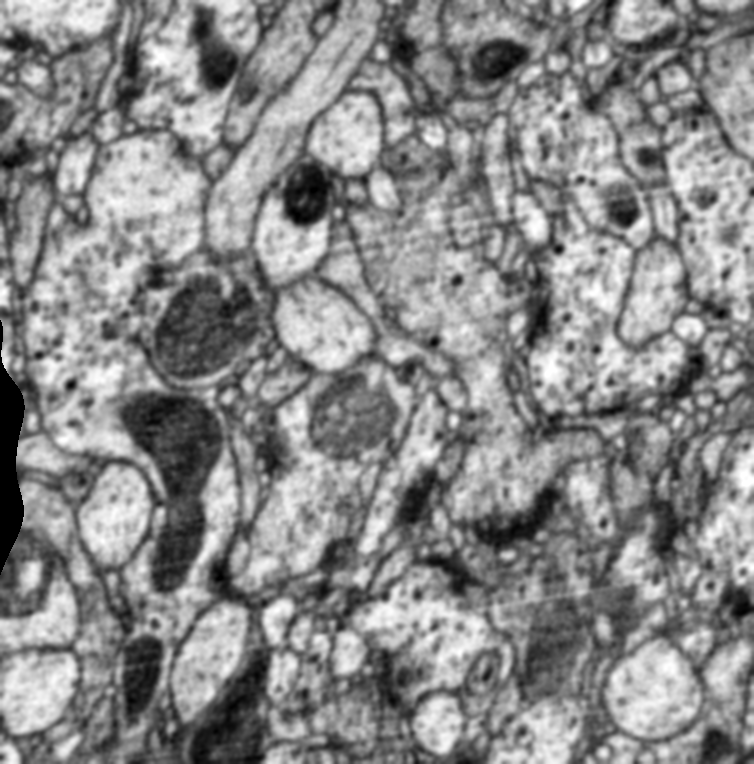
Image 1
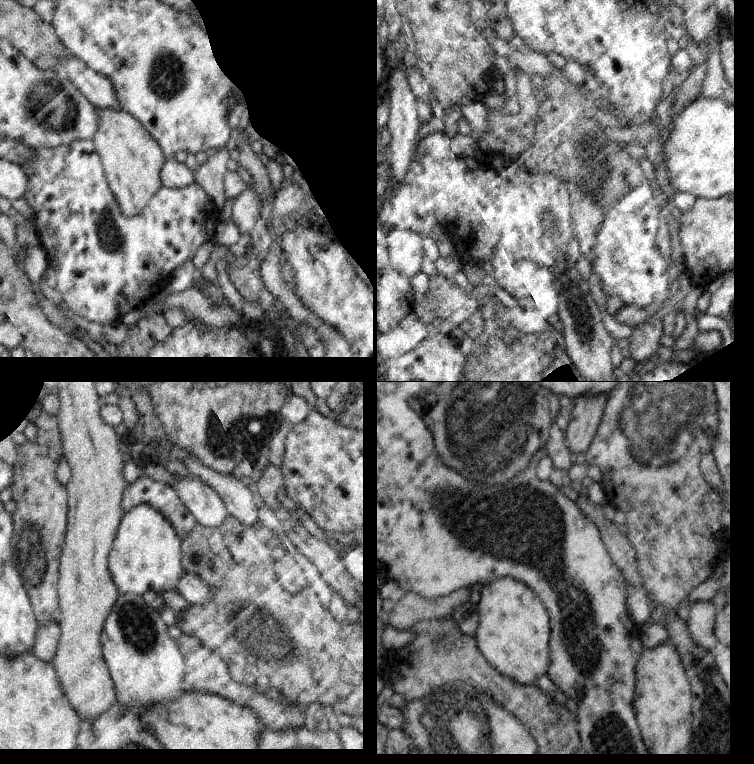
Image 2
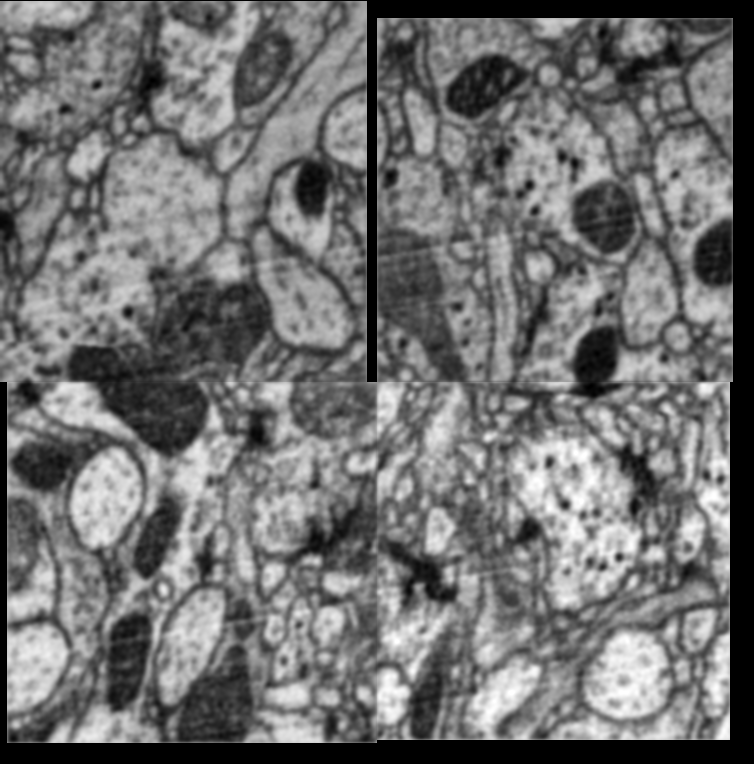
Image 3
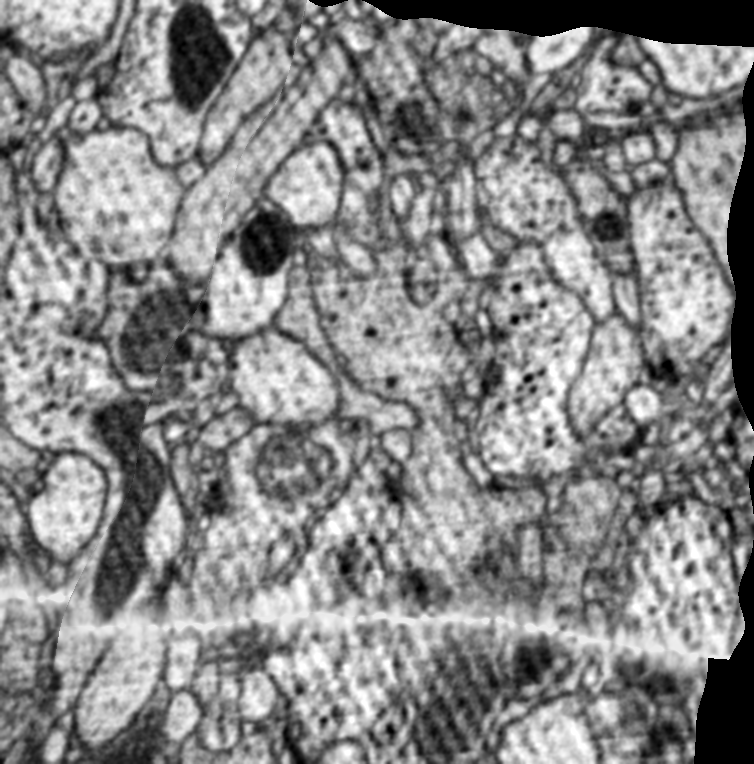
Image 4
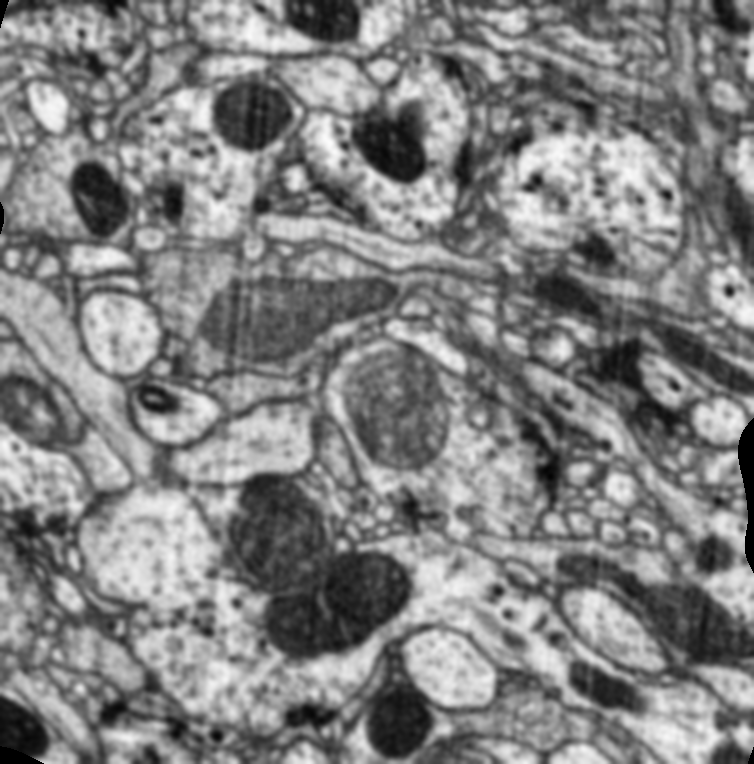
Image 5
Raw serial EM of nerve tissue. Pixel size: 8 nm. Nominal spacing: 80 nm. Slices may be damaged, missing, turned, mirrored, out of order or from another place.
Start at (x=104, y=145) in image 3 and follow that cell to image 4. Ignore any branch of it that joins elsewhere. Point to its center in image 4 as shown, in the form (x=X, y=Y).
(x=47, y=164)

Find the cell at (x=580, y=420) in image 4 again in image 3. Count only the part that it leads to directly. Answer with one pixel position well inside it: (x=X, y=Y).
(x=650, y=299)

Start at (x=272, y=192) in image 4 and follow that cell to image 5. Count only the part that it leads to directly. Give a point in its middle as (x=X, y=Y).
(x=120, y=331)

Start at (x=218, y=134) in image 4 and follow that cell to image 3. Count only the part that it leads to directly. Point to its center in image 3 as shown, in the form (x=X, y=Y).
(x=267, y=70)

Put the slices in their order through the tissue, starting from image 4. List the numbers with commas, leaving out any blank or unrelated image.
4, 1, 2, 3, 5

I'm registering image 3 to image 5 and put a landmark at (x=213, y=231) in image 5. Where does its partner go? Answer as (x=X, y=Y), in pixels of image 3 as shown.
(x=476, y=207)

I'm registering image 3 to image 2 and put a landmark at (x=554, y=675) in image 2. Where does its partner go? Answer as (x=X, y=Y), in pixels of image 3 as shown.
(x=116, y=553)

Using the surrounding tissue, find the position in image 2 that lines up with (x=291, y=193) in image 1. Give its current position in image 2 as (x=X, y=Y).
(x=126, y=638)

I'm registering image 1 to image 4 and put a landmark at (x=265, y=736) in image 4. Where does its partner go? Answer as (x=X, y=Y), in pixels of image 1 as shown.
(x=362, y=692)

